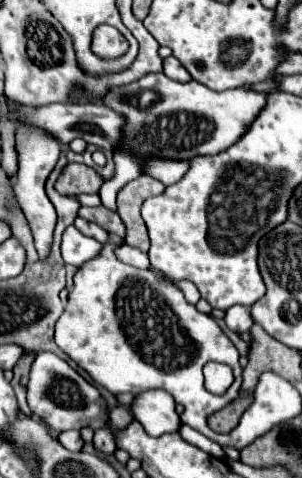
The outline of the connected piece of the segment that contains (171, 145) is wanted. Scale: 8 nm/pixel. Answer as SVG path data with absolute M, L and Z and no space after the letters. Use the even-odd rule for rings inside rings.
M147 73L129 85L111 87L109 93L101 97L101 103L125 117L121 143L113 149L115 177L105 181L99 191L101 203L115 211L117 193L129 181L145 175L147 159L173 157L189 161L197 155L217 155L229 149L265 107L265 95L243 87L213 91L197 81L179 83L165 73ZM145 93L151 93L151 99L145 99Z

